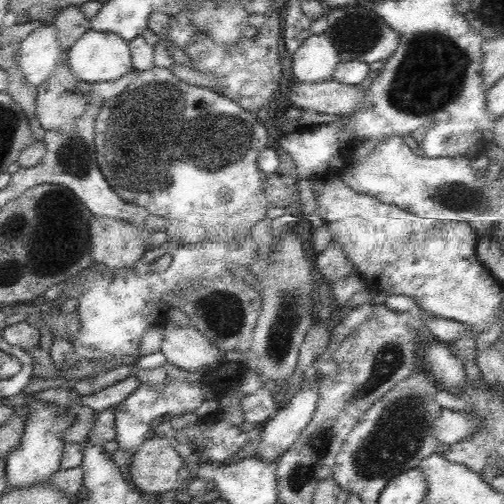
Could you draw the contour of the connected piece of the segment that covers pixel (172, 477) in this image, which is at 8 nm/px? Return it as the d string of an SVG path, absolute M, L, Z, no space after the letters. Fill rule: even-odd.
M154 435L138 446L131 456L129 474L133 484L146 496L156 496L184 490L178 479L178 470L184 459L166 438Z

